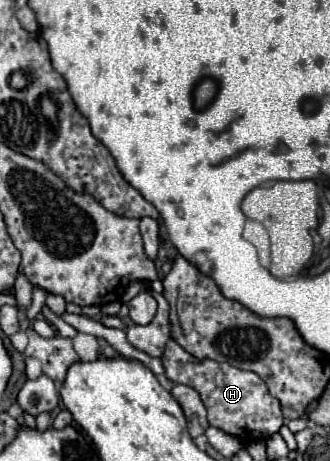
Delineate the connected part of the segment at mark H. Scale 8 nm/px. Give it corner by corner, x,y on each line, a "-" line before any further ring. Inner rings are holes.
168,340
162,364
166,368
166,378
176,384
186,384
200,394
208,410
208,422
214,428
220,428
226,434
236,436
242,444
266,440
276,434
284,424
280,402
268,394
268,388
260,376
254,372
238,370
226,362
216,360
198,360
186,350
182,350
174,340
-
268,394
268,398
266,398

